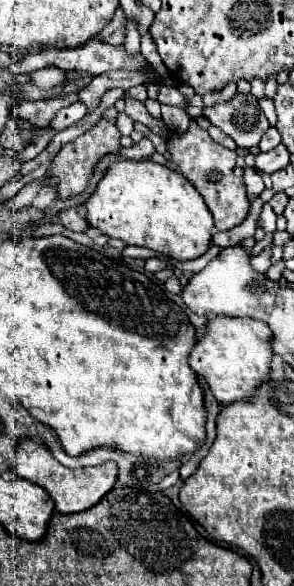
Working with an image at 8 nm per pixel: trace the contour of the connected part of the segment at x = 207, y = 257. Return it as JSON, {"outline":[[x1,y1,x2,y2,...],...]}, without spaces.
{"outline":[[211,245,210,247,211,248,208,248,208,250,203,255,189,261,181,262,171,257,165,257,165,256,163,256,162,258,171,260,174,263,174,265,178,269,180,269,183,273,196,274,202,271,207,266,207,264,213,258,215,258,215,256,217,256,217,254,219,254,219,252,221,251,221,249,217,248,217,246]]}

